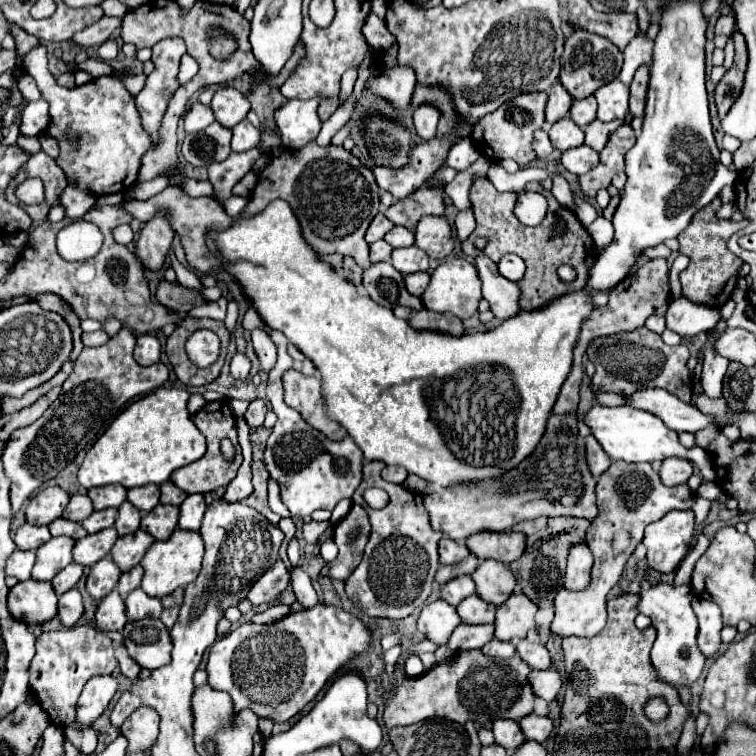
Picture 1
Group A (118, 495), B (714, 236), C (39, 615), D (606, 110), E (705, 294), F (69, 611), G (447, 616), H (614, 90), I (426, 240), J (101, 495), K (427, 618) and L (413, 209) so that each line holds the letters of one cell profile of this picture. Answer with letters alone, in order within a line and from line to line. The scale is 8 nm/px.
A J
B E
C
D H
F
G K
I
L

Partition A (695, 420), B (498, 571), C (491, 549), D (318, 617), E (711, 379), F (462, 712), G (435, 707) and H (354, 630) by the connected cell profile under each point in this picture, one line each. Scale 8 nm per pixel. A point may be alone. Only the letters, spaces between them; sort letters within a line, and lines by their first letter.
A
B
C
D H
E
F G

